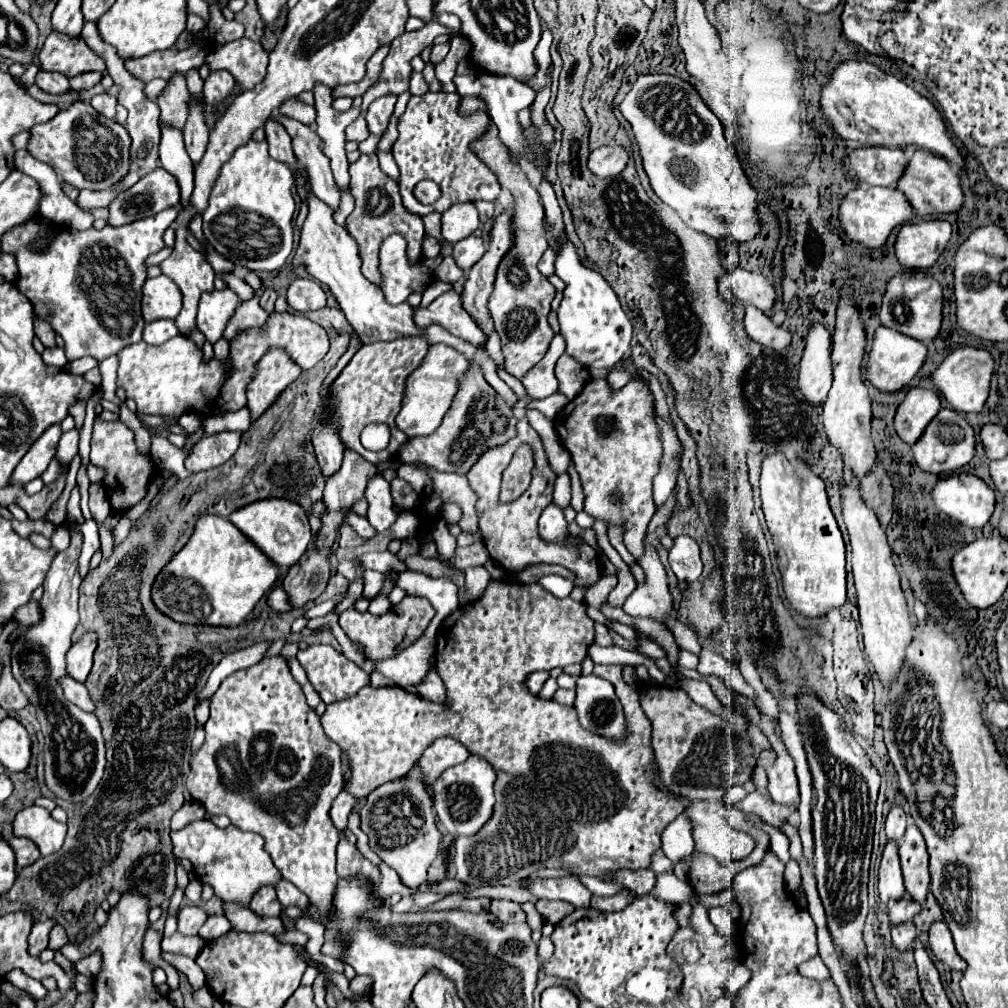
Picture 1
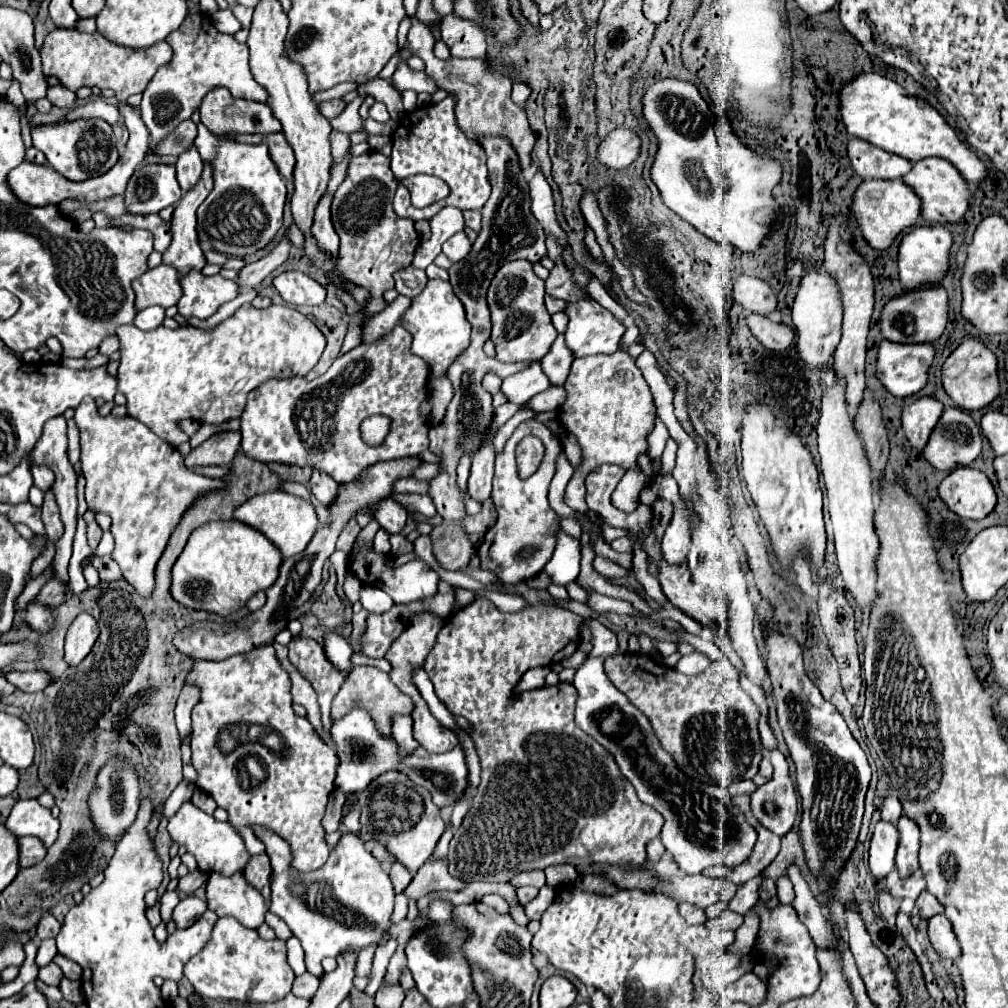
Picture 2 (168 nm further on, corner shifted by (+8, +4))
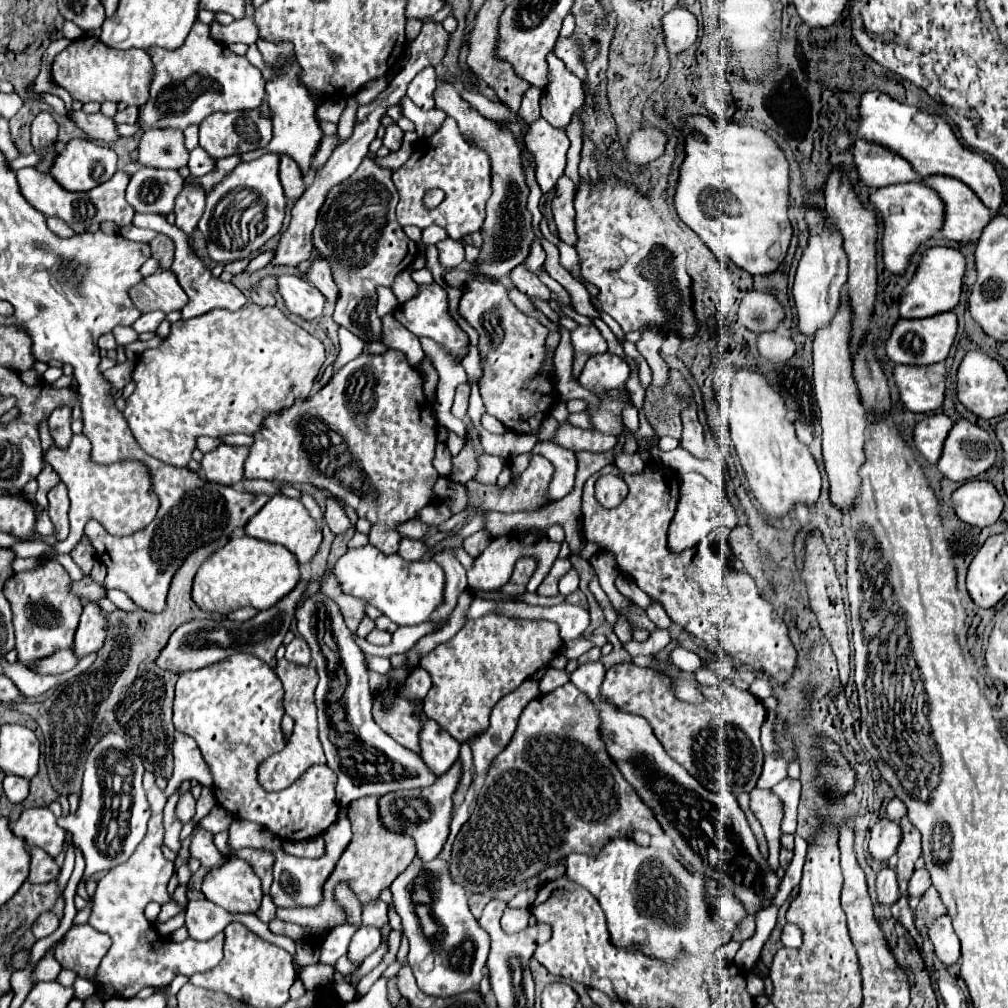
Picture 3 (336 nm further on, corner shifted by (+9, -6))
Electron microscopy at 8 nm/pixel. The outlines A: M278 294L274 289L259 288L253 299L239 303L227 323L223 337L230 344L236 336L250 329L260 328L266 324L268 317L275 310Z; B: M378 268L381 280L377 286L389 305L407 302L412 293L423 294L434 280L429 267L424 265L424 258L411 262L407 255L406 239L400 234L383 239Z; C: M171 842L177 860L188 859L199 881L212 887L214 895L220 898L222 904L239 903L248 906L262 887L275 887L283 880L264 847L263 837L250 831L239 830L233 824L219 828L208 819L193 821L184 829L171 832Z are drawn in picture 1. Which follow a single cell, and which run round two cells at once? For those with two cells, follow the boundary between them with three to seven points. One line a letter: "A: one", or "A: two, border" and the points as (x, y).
A: two, border (264, 287), (259, 294), (258, 303), (270, 313)
B: one
C: one

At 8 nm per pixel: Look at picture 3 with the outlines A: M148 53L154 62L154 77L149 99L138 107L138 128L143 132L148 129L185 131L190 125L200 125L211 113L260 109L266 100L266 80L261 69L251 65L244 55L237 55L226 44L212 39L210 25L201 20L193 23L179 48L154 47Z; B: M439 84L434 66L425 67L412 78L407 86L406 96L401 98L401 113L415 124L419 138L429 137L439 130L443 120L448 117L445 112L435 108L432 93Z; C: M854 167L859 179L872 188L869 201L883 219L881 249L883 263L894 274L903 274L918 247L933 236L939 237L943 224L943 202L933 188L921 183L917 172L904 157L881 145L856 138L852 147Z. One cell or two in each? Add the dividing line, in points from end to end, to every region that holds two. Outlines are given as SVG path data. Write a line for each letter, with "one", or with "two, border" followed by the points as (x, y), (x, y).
A: one
B: two, border (405, 96), (423, 110), (434, 108)
C: two, border (920, 181), (900, 182), (877, 187), (872, 190)

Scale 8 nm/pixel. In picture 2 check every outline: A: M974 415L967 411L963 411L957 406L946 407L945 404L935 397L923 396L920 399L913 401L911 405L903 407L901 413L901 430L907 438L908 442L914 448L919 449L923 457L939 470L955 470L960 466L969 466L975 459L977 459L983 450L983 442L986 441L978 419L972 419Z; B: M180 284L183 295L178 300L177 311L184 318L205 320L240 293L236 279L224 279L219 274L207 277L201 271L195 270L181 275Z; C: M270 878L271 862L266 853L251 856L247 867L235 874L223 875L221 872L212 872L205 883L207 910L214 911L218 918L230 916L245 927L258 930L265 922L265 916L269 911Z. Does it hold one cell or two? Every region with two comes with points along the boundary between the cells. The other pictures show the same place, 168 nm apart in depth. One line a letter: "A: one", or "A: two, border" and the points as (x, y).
A: two, border (946, 407), (931, 430), (922, 452)
B: one
C: two, border (243, 871), (247, 881), (267, 902)

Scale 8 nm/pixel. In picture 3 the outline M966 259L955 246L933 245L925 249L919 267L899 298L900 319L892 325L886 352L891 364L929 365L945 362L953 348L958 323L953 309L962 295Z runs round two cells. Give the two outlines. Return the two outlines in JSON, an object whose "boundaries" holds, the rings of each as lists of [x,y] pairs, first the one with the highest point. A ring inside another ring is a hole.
{"boundaries":[[[[933,245],[925,249],[915,275],[909,281],[909,285],[902,289],[898,305],[900,318],[932,317],[937,313],[953,310],[959,304],[959,298],[962,295],[965,271],[965,256],[955,246]]],[[[953,310],[937,313],[932,317],[904,319],[900,318],[892,325],[887,339],[886,352],[891,364],[929,365],[945,362],[953,348],[957,334],[957,317]]]]}

